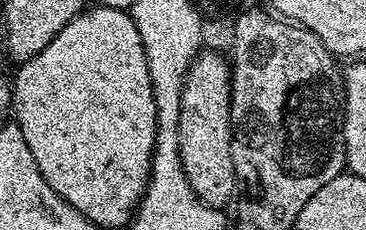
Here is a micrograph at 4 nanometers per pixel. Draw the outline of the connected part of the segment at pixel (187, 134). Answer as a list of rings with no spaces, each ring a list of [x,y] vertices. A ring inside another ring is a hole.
[[[201,51],[192,60],[190,71],[184,80],[182,91],[182,111],[180,112],[180,158],[182,171],[186,171],[186,179],[190,187],[194,187],[194,195],[202,199],[210,207],[223,210],[224,205],[231,206],[236,196],[236,172],[230,155],[232,142],[232,120],[230,119],[230,95],[232,94],[232,67],[227,56],[220,53]]]

